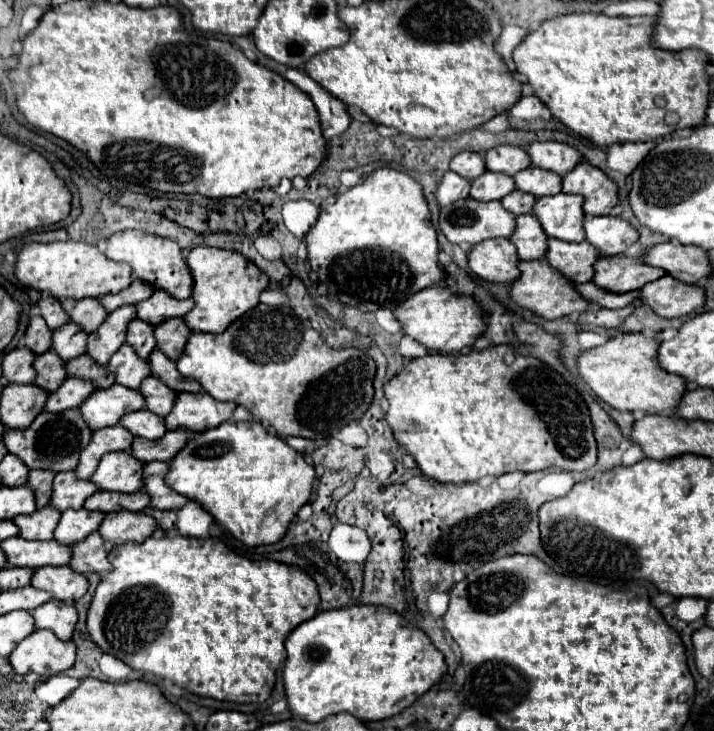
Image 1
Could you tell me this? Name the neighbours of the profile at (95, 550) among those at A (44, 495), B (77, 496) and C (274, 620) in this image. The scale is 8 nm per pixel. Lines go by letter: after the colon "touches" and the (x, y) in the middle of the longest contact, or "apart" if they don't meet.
A: apart
B: apart
C: touches (109, 562)

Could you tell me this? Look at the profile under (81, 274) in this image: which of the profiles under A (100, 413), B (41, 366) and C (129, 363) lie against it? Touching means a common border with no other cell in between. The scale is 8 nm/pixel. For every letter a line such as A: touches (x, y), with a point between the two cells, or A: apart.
A: apart
B: apart
C: apart

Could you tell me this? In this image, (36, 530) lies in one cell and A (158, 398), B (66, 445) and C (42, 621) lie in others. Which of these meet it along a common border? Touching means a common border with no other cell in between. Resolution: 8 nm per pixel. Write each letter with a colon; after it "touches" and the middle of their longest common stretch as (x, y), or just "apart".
A: apart
B: apart
C: apart

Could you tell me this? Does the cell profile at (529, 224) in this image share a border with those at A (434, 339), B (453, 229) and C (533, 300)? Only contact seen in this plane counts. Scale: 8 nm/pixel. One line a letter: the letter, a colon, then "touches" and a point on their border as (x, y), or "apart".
A: apart
B: touches (515, 227)
C: touches (532, 259)

